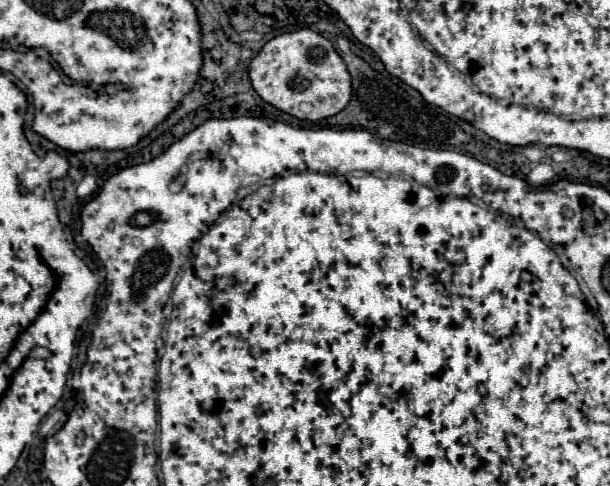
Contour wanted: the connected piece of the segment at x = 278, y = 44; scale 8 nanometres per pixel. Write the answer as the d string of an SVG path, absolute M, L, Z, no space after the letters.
M301 28L269 40L249 64L255 92L271 106L299 120L321 120L341 112L351 100L351 76L333 44L321 34Z

